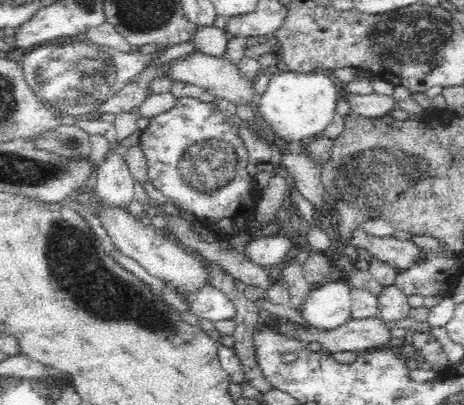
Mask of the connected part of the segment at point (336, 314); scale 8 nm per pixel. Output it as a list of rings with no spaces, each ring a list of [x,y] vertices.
[[[342,280],[312,286],[301,309],[309,326],[319,331],[334,331],[348,323],[351,316],[351,287]]]

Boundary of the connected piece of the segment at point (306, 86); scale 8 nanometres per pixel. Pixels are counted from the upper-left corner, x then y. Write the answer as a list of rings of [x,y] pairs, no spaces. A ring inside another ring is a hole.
[[[282,70],[273,74],[270,84],[259,98],[256,116],[263,126],[271,130],[273,136],[282,140],[302,140],[320,134],[332,122],[340,96],[340,88],[335,78],[318,74],[318,70],[308,74]]]

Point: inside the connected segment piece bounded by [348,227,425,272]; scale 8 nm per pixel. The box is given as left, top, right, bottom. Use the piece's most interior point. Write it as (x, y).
(400, 254)

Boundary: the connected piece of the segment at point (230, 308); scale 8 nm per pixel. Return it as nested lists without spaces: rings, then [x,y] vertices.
[[[207,282],[189,300],[184,300],[190,311],[200,319],[214,324],[222,320],[235,319],[238,308],[222,291],[210,286]]]

